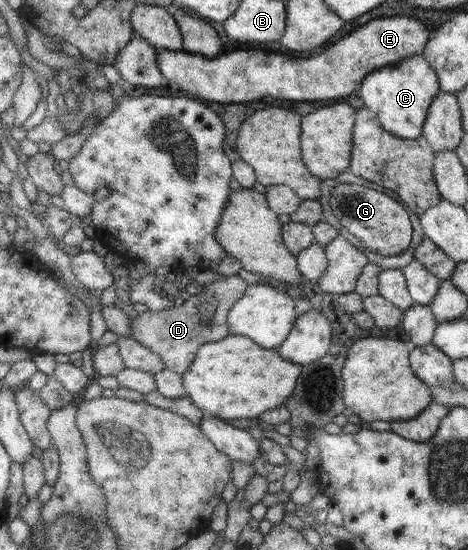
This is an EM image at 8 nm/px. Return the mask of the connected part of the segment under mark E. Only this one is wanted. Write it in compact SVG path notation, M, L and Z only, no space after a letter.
M415 17L375 18L327 46L317 56L309 58L289 58L285 54L271 54L261 50L253 50L251 56L247 56L247 50L237 50L231 54L219 54L219 58L207 58L185 50L156 48L147 39L135 34L129 44L117 53L115 66L123 84L129 89L174 84L183 92L189 92L190 99L202 100L204 103L213 100L231 104L259 100L263 96L283 100L333 100L353 94L369 72L413 55L423 55L431 34L425 23Z

